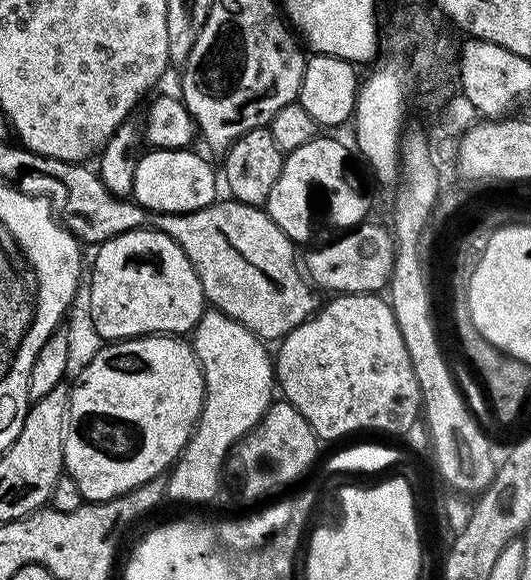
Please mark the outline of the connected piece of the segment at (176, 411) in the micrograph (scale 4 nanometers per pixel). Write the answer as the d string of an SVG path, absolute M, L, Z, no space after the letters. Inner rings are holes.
M151 335L148 337L131 337L128 341L115 341L103 344L102 349L92 359L88 367L79 374L70 389L70 408L66 415L66 427L62 435L62 464L64 472L72 479L76 479L76 487L80 487L80 495L87 502L105 502L123 493L133 493L141 490L142 485L149 483L153 477L167 472L184 452L190 436L198 425L202 404L205 401L205 375L202 373L201 363L194 353L191 342L179 339L174 335Z

